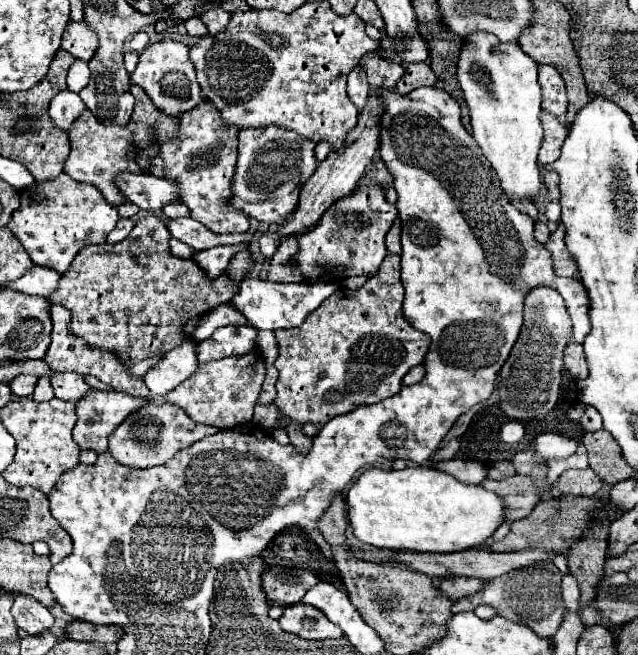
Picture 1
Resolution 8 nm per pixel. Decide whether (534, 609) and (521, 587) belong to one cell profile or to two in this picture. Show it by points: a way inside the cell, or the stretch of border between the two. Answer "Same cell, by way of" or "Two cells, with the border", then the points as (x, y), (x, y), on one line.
Same cell, by way of (526, 597)

